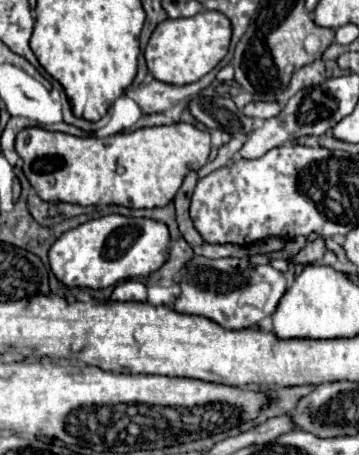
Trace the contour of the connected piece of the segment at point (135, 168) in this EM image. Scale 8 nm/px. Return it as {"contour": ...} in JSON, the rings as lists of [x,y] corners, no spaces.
{"contour":[[[174,122],[168,126],[140,128],[134,132],[120,132],[108,138],[76,138],[62,132],[48,132],[32,126],[16,136],[16,152],[24,160],[24,174],[38,196],[46,202],[70,202],[80,206],[116,204],[126,208],[162,208],[172,202],[184,176],[190,170],[200,170],[210,156],[210,132],[198,130],[194,124]]]}

